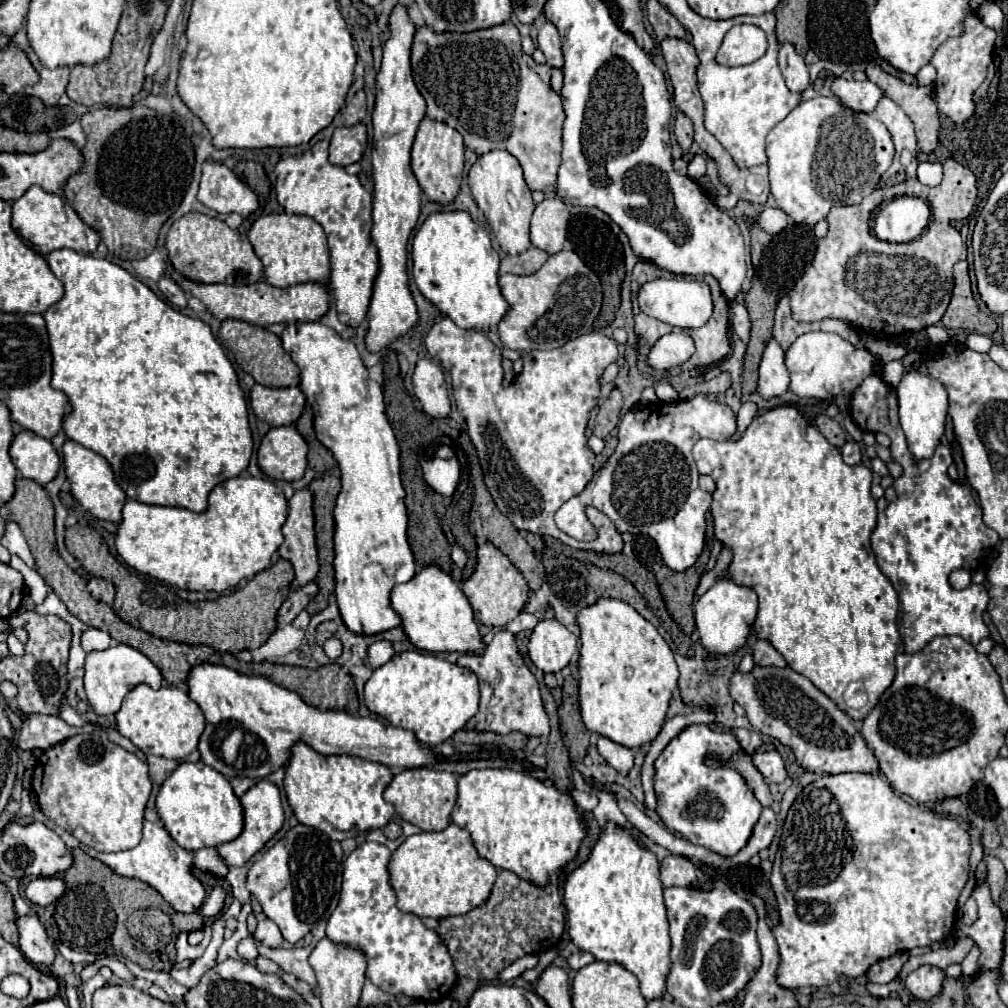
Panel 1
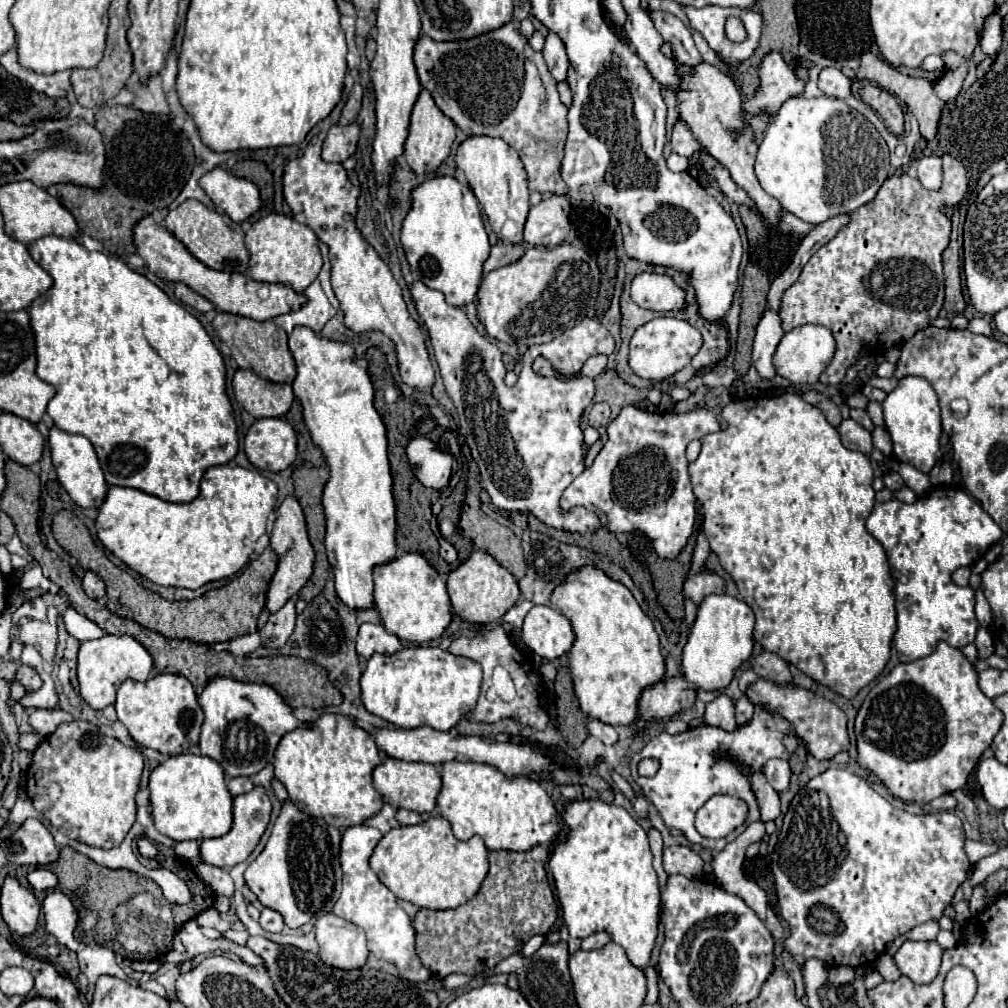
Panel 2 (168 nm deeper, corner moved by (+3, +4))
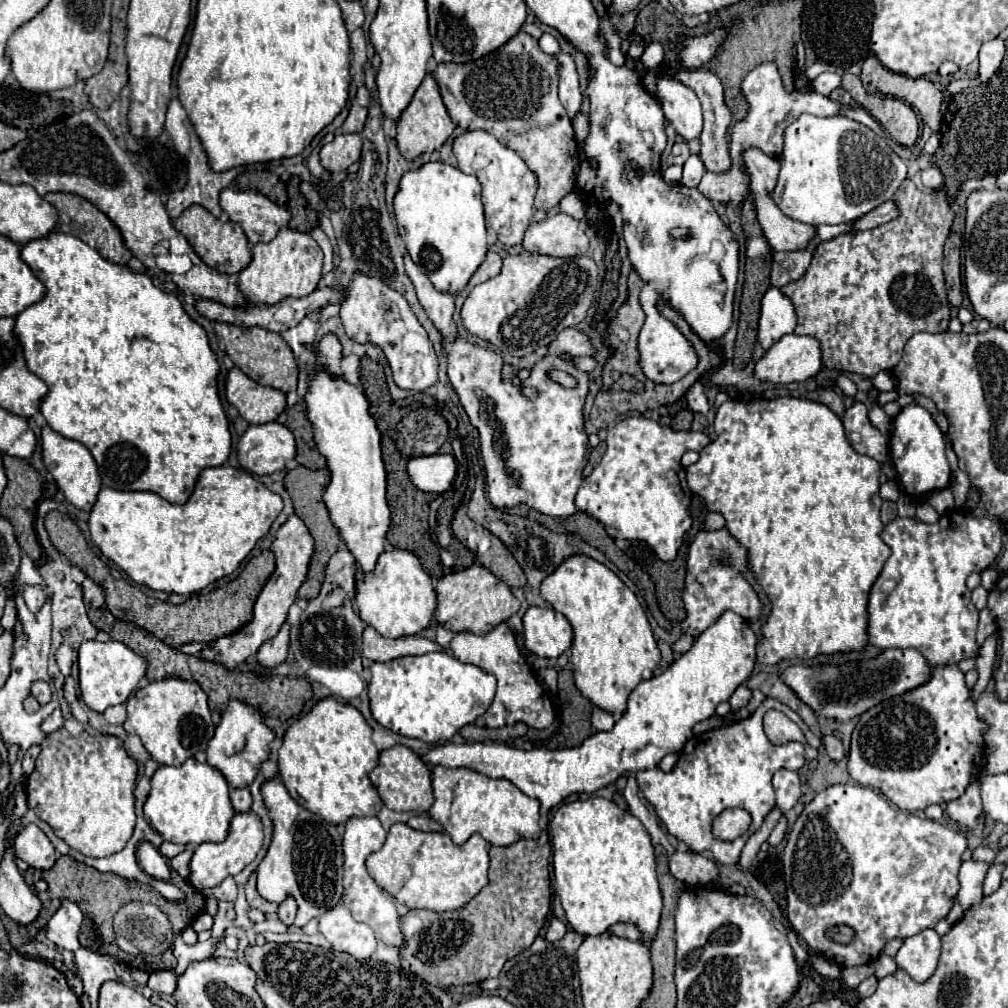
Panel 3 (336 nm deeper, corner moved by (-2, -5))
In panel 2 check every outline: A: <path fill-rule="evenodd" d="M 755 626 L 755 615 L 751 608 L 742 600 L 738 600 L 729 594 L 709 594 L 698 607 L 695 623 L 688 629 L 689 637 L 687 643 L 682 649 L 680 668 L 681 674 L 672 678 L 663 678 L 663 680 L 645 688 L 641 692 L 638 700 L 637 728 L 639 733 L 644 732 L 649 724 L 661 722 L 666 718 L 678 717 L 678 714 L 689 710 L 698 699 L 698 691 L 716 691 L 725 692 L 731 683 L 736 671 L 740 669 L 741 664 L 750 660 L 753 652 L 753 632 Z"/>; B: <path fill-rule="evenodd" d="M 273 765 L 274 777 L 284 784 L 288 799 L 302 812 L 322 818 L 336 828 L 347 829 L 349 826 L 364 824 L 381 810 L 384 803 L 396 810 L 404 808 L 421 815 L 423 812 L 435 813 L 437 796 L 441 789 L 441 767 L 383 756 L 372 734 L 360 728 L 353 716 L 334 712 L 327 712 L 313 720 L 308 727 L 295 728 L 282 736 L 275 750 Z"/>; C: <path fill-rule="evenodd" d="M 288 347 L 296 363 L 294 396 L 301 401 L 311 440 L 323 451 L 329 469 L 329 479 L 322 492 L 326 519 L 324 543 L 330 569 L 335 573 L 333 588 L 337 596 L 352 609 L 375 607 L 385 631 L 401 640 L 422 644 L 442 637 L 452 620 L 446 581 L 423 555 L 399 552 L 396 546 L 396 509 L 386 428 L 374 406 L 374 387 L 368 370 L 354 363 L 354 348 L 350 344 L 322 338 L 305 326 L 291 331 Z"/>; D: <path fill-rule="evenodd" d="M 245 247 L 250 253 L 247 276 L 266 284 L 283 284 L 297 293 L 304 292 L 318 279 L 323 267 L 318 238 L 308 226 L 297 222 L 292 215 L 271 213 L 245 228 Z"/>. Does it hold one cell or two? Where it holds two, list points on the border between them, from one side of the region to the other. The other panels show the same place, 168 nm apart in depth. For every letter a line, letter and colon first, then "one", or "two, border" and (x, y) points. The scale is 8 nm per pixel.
A: one
B: two, border (383, 756), (371, 772), (373, 787), (382, 798), (383, 803)
C: two, border (399, 552), (388, 561), (378, 563), (372, 569), (372, 604), (374, 606)
D: one

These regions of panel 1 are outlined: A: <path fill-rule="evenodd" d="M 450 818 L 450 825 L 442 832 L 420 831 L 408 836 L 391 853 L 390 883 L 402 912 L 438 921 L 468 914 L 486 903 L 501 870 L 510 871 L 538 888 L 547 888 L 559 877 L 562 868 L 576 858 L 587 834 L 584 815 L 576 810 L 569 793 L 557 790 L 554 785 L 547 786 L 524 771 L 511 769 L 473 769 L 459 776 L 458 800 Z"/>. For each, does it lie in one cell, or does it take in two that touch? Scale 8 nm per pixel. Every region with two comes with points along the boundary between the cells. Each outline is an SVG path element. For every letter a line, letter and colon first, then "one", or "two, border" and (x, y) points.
A: two, border (451, 823), (453, 822), (463, 827), (470, 834), (477, 853), (498, 871)

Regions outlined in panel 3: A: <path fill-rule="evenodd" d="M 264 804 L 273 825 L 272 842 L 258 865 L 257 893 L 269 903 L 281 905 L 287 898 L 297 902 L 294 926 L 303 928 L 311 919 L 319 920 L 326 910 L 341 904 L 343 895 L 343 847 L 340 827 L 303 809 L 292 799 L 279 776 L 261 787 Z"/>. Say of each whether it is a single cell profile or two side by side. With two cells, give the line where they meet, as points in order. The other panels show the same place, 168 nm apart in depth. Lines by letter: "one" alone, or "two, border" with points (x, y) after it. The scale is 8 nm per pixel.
A: one

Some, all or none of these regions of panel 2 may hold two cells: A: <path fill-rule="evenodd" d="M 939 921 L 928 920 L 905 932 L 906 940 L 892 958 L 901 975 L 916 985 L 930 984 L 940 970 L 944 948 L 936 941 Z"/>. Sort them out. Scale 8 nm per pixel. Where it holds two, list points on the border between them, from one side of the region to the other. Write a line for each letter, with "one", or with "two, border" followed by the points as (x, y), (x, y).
A: two, border (906, 940), (921, 940), (935, 940)

